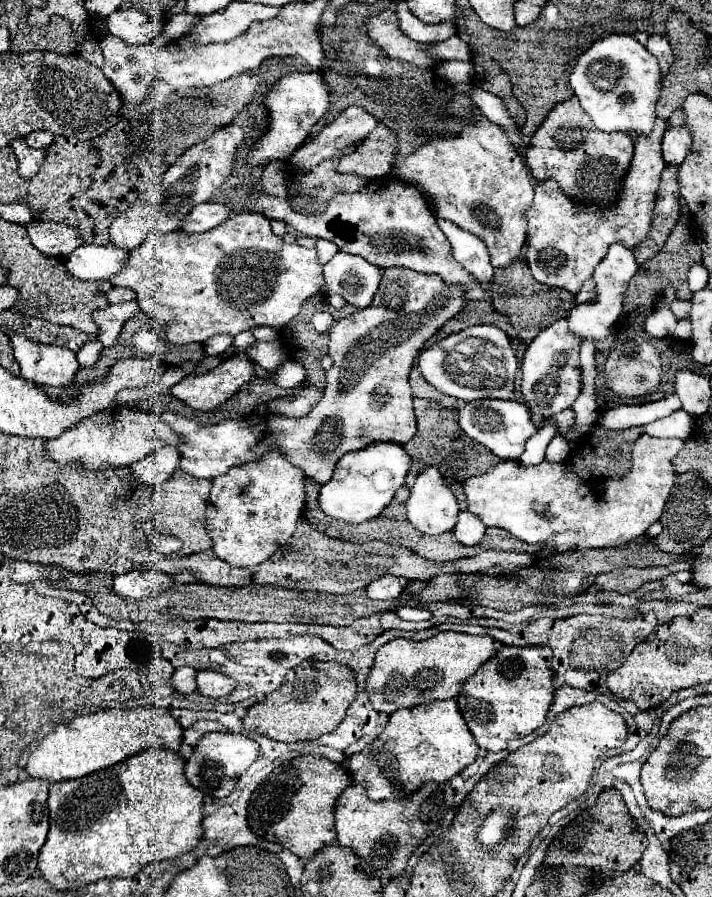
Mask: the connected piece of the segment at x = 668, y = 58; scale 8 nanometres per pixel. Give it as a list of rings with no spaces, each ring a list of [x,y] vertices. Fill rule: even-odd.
[[[653,34],[649,38],[649,42],[645,44],[645,48],[659,60],[661,78],[665,78],[665,74],[671,68],[671,62],[673,62],[673,54],[671,54],[671,46],[669,46],[667,38],[665,36],[659,36],[659,34]]]

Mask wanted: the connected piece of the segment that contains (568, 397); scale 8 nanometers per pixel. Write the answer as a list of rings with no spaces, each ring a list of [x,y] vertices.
[[[557,320],[545,330],[541,330],[539,336],[527,348],[521,362],[521,370],[523,370],[521,394],[525,396],[527,406],[535,416],[551,418],[561,410],[569,408],[577,400],[581,392],[579,344],[581,338],[575,338],[575,334],[571,334],[567,320]]]

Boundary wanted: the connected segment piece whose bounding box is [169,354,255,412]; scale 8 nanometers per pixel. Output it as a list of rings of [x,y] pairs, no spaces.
[[[243,354],[235,356],[235,358],[227,358],[223,360],[217,368],[205,372],[205,374],[191,374],[191,376],[185,376],[181,382],[177,382],[169,394],[181,402],[185,402],[189,408],[193,410],[199,410],[199,412],[211,412],[211,410],[217,410],[223,402],[227,402],[233,394],[237,394],[243,384],[247,384],[251,378],[255,376],[255,370],[253,370],[253,364],[243,358]]]

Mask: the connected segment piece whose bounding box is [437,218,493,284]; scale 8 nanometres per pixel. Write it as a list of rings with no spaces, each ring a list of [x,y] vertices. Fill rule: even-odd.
[[[437,218],[439,228],[443,230],[443,234],[447,236],[447,240],[451,242],[451,250],[455,260],[475,276],[477,282],[487,284],[493,280],[493,266],[489,262],[489,254],[487,254],[487,246],[473,236],[467,230],[461,230],[459,226],[455,226],[449,220],[441,220]]]

